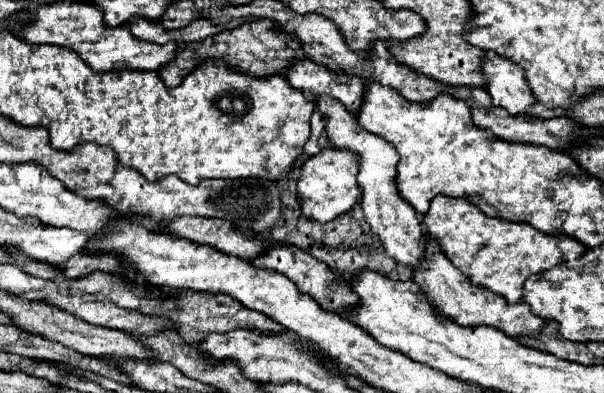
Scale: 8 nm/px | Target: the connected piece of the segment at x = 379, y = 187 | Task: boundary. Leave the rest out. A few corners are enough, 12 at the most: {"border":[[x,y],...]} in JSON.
{"border":[[316,98],[336,148],[358,156],[364,220],[396,264],[426,238],[394,186],[398,154],[338,100]]}

